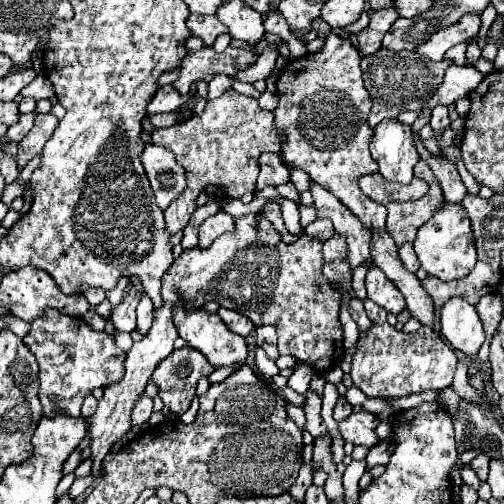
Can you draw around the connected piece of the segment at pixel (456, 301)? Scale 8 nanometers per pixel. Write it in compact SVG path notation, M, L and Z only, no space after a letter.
M449 298L441 308L441 334L453 348L467 356L475 356L485 340L475 306L463 302L463 298Z

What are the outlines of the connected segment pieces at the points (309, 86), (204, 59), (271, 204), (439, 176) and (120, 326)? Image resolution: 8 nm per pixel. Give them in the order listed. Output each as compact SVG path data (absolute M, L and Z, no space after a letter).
M337 34L327 36L325 46L315 52L301 56L291 62L291 68L283 70L277 78L277 108L275 126L279 126L283 138L281 156L289 166L303 168L315 182L333 192L369 230L371 230L371 258L377 268L401 290L405 296L409 312L421 320L421 324L433 326L435 310L429 294L419 284L417 276L409 272L397 256L397 244L389 238L385 230L387 208L383 204L371 202L359 190L359 178L365 174L375 174L379 166L371 158L369 144L373 138L373 128L367 126L367 116L371 110L369 92L361 80L359 68L361 56L353 46L351 38L341 38Z
M227 46L223 52L215 52L213 48L201 48L187 52L181 58L181 66L177 68L179 78L173 82L173 88L183 92L187 96L189 86L199 82L203 76L213 76L213 74L229 74L235 76L233 68L233 58L237 58L239 70L245 70L249 64L255 64L257 52L245 50L245 48L233 48Z
M267 200L267 204L265 204L263 210L259 212L259 216L261 216L261 218L267 218L267 220L275 226L275 230L281 234L283 242L287 242L287 244L293 242L293 234L287 232L285 224L283 224L283 218L281 218L281 206L279 206L275 200Z
M419 134L413 136L415 138L415 146L419 150L419 156L423 162L427 162L427 166L431 166L435 170L435 180L439 182L441 190L443 190L443 196L447 202L461 202L463 196L467 194L463 182L461 182L461 176L455 168L455 164L451 160L447 160L445 156L435 156L431 154L425 146L423 146L423 140L419 138Z
M131 288L131 292L123 298L123 302L113 308L111 322L115 324L117 330L121 330L121 332L135 330L135 308L139 304L139 298L141 298L141 294L135 288Z

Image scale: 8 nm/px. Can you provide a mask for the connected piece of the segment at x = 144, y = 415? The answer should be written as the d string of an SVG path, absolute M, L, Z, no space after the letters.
M143 392L143 394L139 396L139 400L135 402L135 408L133 408L133 414L131 414L133 426L147 422L149 416L151 416L151 410L153 410L153 398Z

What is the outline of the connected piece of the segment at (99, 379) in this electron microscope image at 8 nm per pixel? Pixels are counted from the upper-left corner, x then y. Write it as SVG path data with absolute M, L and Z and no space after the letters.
M45 310L43 316L35 318L31 322L31 332L25 336L27 348L35 354L39 362L39 400L43 404L43 414L55 416L55 414L67 414L73 418L81 416L81 406L83 400L95 390L95 388L105 388L109 384L115 384L123 378L123 360L125 352L119 350L113 342L113 336L107 332L97 332L91 326L87 326L85 320L81 318L71 318L67 314L61 314L59 310Z

